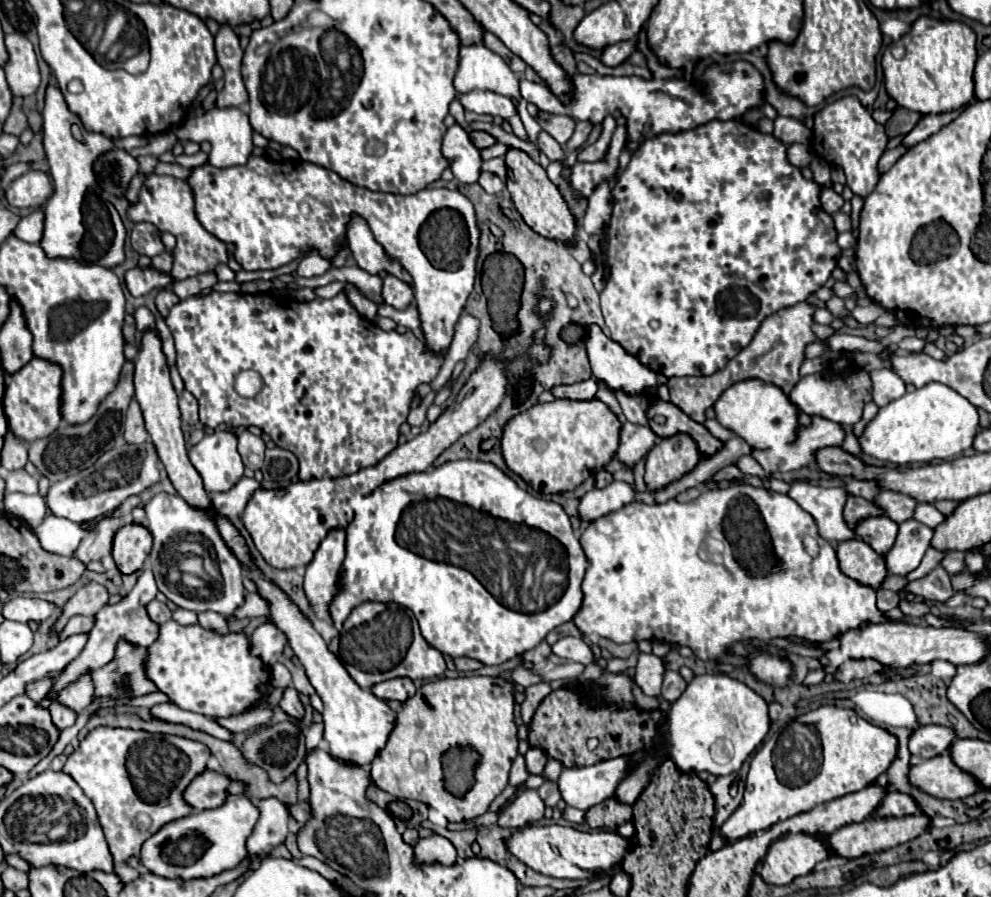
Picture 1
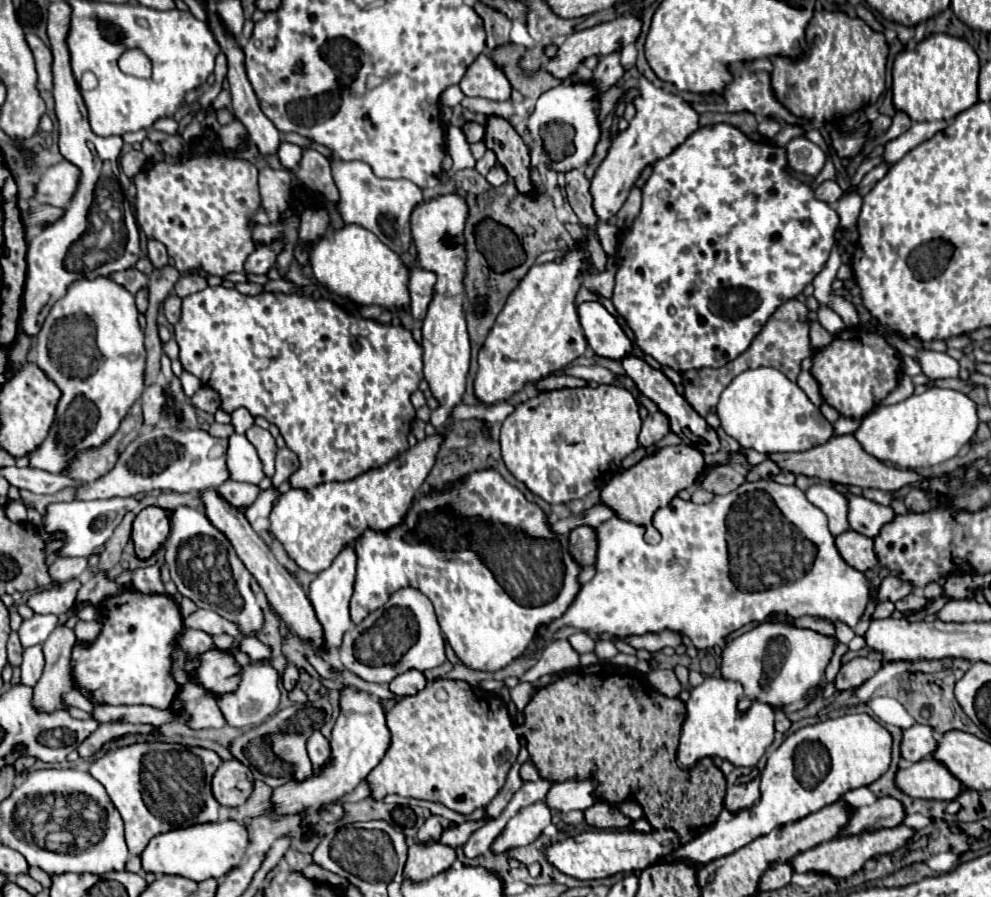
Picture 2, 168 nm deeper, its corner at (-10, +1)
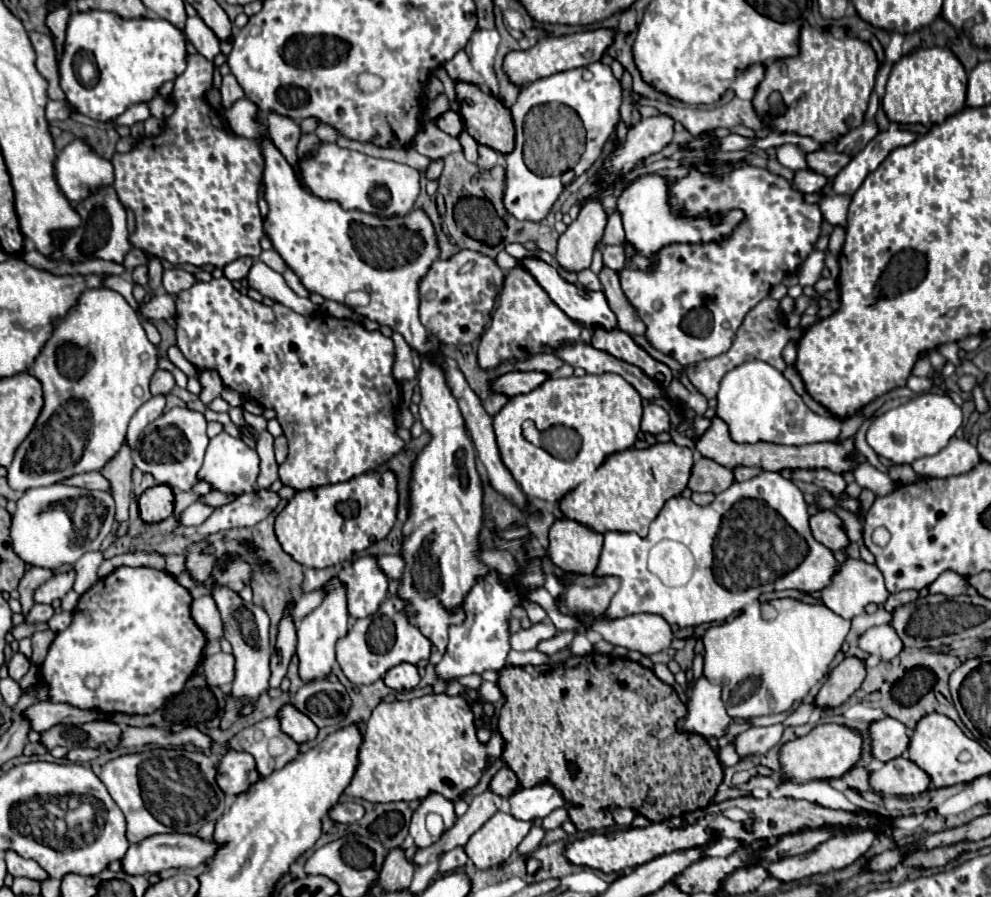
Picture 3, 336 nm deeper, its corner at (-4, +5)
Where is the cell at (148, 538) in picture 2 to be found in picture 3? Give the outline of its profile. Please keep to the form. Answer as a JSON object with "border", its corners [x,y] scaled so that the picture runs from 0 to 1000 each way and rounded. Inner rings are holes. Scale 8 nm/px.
{"border":[[[155,541],[147,545],[141,556],[141,576],[147,583],[161,583],[174,574],[176,567],[176,552],[170,541]]]}

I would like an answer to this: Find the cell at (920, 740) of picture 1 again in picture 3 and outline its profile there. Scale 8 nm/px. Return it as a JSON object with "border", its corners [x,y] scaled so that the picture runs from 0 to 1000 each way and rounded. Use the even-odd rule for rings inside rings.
{"border":[[[900,799],[880,804],[876,815],[880,826],[880,844],[884,848],[898,848],[902,844],[908,844],[916,835],[914,810]]]}

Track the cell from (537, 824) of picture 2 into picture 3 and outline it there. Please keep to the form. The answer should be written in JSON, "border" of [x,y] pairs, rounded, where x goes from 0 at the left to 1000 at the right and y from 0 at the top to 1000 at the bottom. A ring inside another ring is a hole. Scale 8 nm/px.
{"border":[[[498,906],[470,940],[468,949],[482,969],[494,969],[511,962],[531,933],[537,918],[517,913],[517,909]]]}

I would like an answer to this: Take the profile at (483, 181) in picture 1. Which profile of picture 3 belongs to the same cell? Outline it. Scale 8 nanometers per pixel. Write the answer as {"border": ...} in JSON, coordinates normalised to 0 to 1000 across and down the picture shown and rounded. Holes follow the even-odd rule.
{"border":[[[484,162],[482,164],[482,171],[484,171],[484,175],[482,175],[480,184],[484,188],[492,188],[492,186],[498,186],[501,184],[501,177],[503,177],[503,168],[501,166],[490,164],[490,162]]]}

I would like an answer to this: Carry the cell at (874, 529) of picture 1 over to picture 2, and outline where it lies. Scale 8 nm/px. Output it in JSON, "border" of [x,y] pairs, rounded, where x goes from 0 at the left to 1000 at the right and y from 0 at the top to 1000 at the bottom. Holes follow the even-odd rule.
{"border":[[[854,550],[854,554],[858,556],[858,574],[856,574],[858,588],[864,594],[870,594],[874,599],[884,599],[894,583],[902,581],[900,565],[892,565],[888,561],[858,550]]]}

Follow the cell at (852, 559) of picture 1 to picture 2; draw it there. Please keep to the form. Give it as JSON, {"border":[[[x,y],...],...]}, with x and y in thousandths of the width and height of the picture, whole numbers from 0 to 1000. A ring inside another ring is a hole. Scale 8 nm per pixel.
{"border":[[[854,592],[854,596],[844,599],[844,610],[850,623],[866,634],[866,637],[876,637],[886,630],[886,621],[882,614],[882,603],[874,596],[868,596],[864,592]]]}

